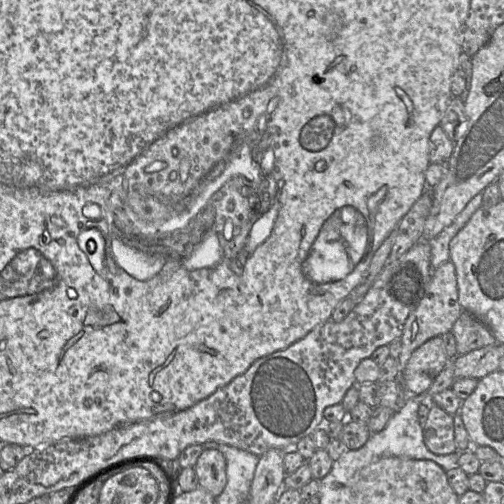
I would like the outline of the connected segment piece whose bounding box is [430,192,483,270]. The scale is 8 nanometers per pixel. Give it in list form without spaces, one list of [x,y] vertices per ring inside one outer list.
[[[483,192],[475,195],[454,221],[430,241],[432,270],[449,260],[450,241],[466,225],[474,212],[482,206],[482,196]]]

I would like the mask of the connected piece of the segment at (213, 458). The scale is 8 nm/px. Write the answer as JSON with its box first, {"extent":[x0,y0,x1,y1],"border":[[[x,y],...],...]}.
{"extent":[194,449,227,497],"border":[[[217,449],[204,450],[194,466],[199,487],[213,497],[220,495],[227,483],[225,456]]]}

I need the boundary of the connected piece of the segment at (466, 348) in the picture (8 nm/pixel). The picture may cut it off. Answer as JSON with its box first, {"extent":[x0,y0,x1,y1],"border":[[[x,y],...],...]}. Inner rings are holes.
{"extent":[451,311,497,355],"border":[[[463,311],[454,323],[451,332],[456,340],[458,355],[497,343],[490,329],[472,314]]]}

